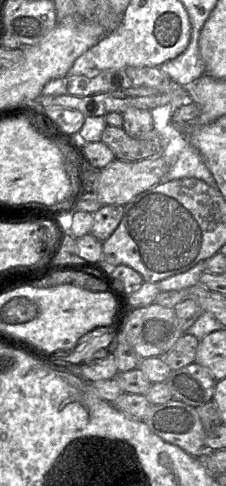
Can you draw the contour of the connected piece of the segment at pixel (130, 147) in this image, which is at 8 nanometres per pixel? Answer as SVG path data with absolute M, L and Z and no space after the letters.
M106 125L101 141L113 152L116 159L127 162L161 157L163 153L162 141L154 127L145 138L134 139L122 127Z

